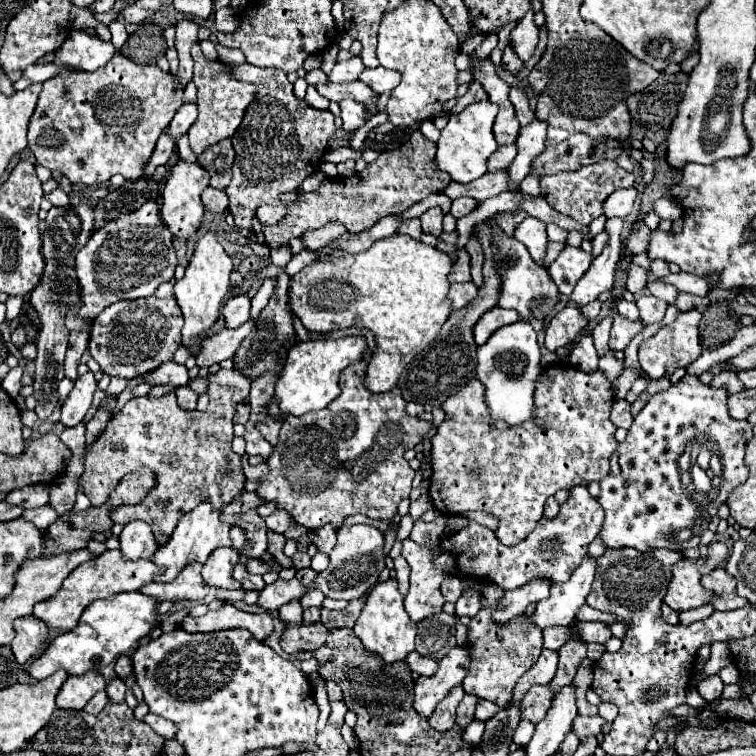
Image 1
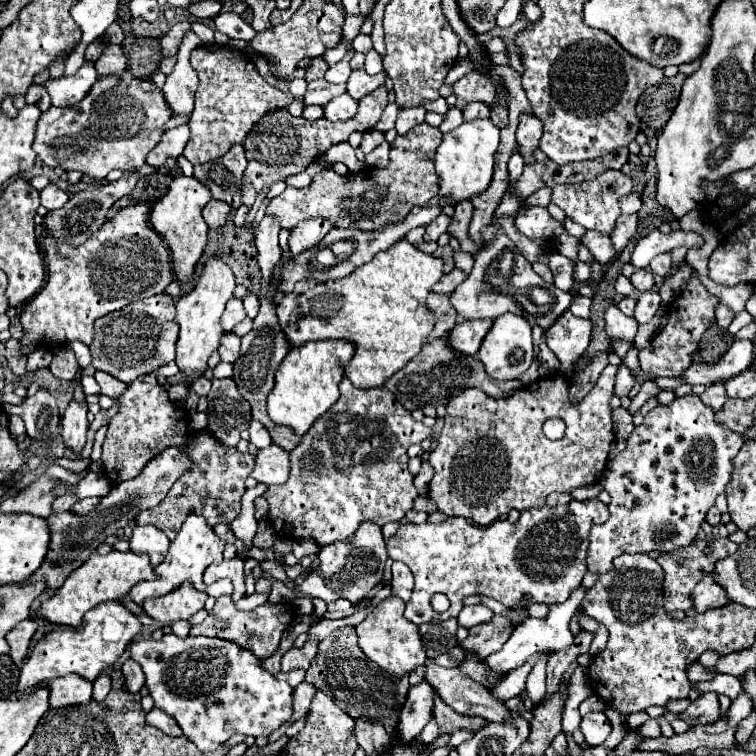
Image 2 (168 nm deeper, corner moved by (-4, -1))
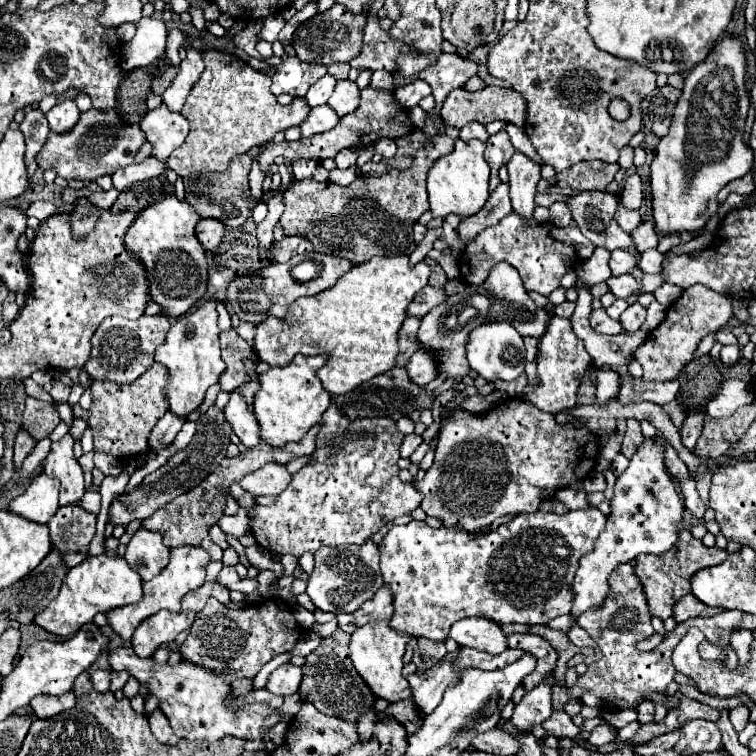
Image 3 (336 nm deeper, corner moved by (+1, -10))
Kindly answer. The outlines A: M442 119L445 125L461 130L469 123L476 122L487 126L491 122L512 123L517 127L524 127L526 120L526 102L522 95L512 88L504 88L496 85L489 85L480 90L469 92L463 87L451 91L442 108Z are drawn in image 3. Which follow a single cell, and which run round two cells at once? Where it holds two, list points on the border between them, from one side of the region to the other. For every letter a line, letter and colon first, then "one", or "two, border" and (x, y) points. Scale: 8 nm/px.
A: one

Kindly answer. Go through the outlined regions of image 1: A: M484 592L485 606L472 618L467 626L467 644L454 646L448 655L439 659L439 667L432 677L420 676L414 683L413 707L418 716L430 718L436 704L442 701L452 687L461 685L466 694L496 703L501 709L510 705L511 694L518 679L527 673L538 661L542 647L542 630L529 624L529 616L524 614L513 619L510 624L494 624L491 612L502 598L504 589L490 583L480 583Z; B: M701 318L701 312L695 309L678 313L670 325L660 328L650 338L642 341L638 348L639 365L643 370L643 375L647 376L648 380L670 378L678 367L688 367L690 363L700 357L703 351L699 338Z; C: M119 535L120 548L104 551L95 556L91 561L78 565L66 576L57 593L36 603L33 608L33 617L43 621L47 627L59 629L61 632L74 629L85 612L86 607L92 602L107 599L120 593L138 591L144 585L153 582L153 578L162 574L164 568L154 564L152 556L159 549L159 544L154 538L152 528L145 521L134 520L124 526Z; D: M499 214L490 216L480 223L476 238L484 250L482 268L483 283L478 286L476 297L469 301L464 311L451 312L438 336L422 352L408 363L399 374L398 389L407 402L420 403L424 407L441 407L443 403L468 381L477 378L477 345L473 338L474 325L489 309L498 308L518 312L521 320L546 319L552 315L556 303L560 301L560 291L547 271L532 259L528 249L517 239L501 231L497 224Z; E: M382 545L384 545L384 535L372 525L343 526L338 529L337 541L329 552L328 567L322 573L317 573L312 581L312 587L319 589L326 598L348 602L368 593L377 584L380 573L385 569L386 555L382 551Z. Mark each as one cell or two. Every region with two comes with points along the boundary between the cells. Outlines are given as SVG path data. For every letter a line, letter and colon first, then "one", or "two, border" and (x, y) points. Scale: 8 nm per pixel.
A: two, border (467, 644), (466, 651), (470, 659), (461, 684)
B: one
C: two, border (119, 548), (131, 560), (137, 558), (148, 558), (151, 560)
D: two, border (489, 220), (491, 258), (495, 262), (494, 269), (498, 277), (497, 305)
E: one

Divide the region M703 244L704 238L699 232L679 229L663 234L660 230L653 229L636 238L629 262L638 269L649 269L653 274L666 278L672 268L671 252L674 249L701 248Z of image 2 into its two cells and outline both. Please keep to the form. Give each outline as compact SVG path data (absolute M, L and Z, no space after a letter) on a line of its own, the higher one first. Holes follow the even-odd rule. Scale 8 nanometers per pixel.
M653 229L636 238L629 262L638 269L649 269L650 262L659 254L671 253L679 247L701 248L703 244L704 238L699 232L679 229L671 230L670 234L663 234L660 230Z
M666 252L664 254L659 254L650 262L649 271L653 272L653 274L658 274L658 276L661 276L662 278L666 278L666 276L670 274L672 264L671 253Z

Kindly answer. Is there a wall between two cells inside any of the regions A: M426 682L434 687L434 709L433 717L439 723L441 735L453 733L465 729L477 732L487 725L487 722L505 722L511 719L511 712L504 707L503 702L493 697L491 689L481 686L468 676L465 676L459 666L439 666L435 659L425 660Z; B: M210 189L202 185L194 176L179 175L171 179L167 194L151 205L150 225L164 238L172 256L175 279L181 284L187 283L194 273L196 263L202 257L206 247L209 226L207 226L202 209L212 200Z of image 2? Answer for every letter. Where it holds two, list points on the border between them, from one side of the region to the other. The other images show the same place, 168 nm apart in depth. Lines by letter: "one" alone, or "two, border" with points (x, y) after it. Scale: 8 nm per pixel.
A: two, border (436, 695), (456, 711), (468, 715), (479, 715), (487, 721)
B: one

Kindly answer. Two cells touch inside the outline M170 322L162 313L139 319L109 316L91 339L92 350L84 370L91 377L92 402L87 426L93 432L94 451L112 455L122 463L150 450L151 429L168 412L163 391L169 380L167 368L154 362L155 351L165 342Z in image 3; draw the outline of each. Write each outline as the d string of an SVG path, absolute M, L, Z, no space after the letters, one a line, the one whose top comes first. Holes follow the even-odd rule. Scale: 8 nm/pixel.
M162 313L152 316L144 314L135 320L109 316L94 331L92 350L84 370L92 380L133 383L154 363L155 351L165 342L169 329L169 319Z
M157 362L152 363L148 371L133 383L92 380L88 388L92 402L86 409L89 413L86 422L93 432L94 451L112 455L122 463L149 452L151 429L168 412L168 403L163 395L168 380L167 368Z

